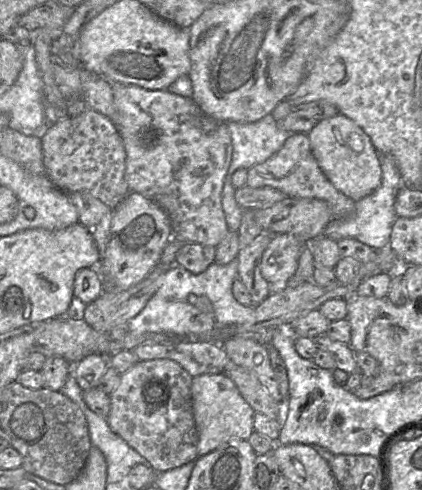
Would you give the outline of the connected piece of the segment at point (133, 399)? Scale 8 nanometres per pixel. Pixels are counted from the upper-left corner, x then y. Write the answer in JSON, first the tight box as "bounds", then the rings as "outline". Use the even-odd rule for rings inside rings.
{"bounds":[105,360,199,473],"outline":[[[173,360],[139,361],[121,374],[118,387],[109,395],[110,411],[105,419],[111,431],[142,455],[156,473],[180,467],[199,457],[192,380],[193,377]],[[148,388],[149,400],[144,396]]]}

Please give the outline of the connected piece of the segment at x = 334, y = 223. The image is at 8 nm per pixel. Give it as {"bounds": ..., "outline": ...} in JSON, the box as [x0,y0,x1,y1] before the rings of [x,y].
{"bounds":[322,154,403,249],"outline":[[[387,154],[379,156],[382,181],[381,185],[371,194],[356,201],[352,215],[342,219],[332,219],[322,235],[339,241],[345,238],[356,239],[374,249],[382,249],[389,246],[393,224],[396,220],[395,200],[403,180],[394,159]]]}

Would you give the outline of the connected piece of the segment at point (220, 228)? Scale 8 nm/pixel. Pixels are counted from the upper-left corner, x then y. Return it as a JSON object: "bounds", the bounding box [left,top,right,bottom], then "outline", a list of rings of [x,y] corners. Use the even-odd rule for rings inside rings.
{"bounds":[111,82,233,247],"outline":[[[111,82],[114,101],[116,105],[116,121],[113,122],[121,136],[126,151],[125,179],[131,192],[140,193],[159,205],[168,215],[172,227],[173,238],[181,243],[198,243],[205,246],[216,247],[229,231],[223,206],[222,191],[224,179],[229,169],[233,146],[227,123],[221,122],[206,115],[192,98],[183,97],[165,90],[150,90],[136,85]]]}

